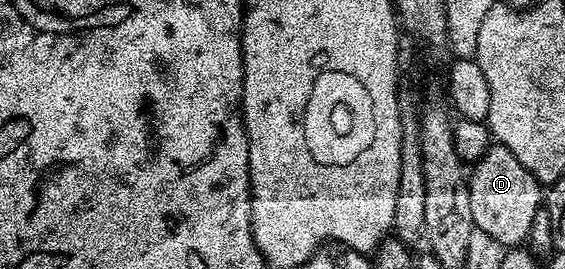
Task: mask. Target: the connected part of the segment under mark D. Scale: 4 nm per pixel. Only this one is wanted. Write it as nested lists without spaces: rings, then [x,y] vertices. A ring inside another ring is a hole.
[[[493,145],[471,168],[466,182],[469,189],[470,210],[473,213],[475,230],[489,234],[490,237],[494,237],[495,241],[500,241],[507,249],[516,249],[527,244],[530,225],[534,225],[534,217],[542,206],[542,185],[530,174],[526,165],[522,165],[518,161],[518,157],[514,157],[514,153],[510,153],[510,149]]]

